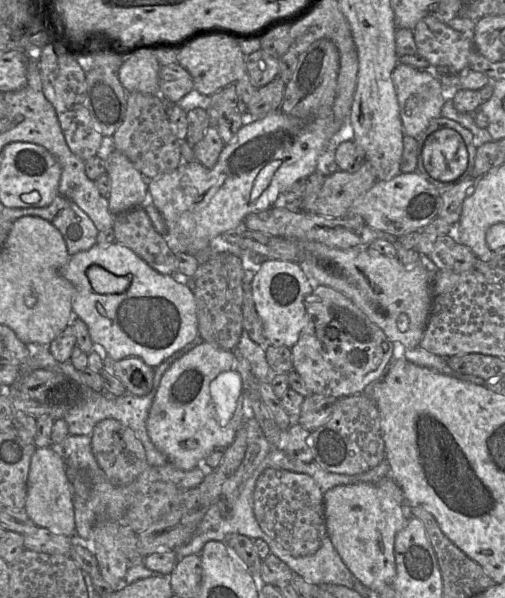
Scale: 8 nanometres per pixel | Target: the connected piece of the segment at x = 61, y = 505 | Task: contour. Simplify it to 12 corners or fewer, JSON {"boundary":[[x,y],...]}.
{"boundary":[[52,447],[31,457],[25,512],[76,537],[73,486]]}

